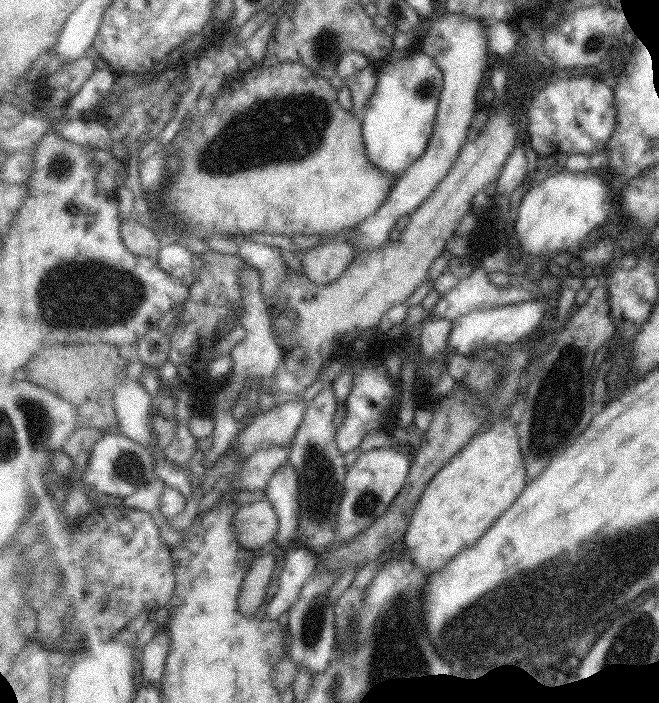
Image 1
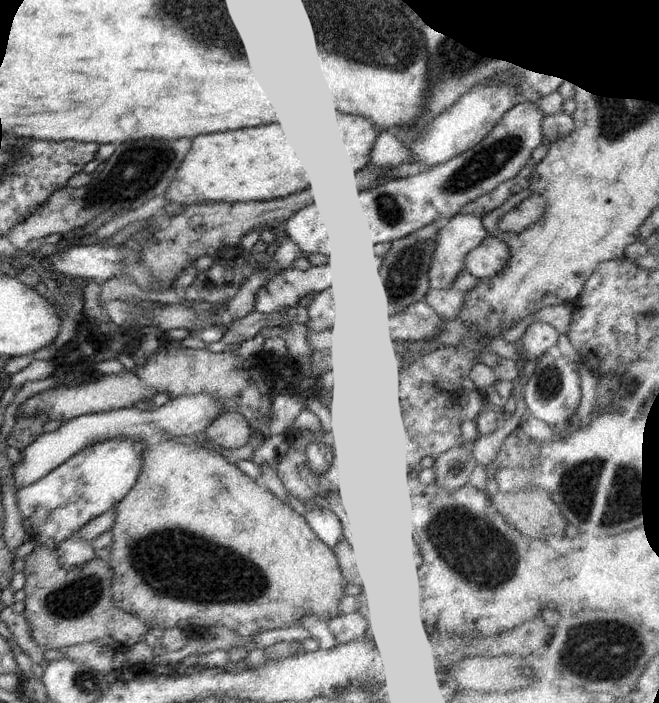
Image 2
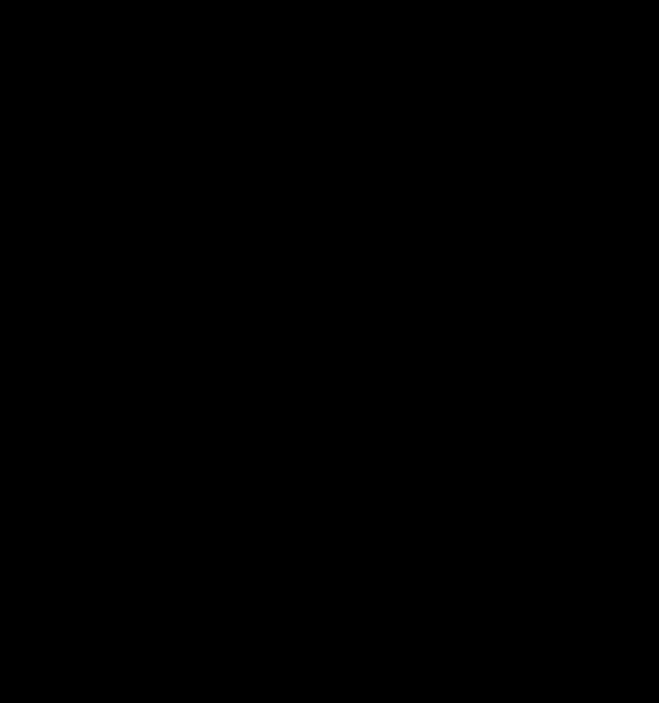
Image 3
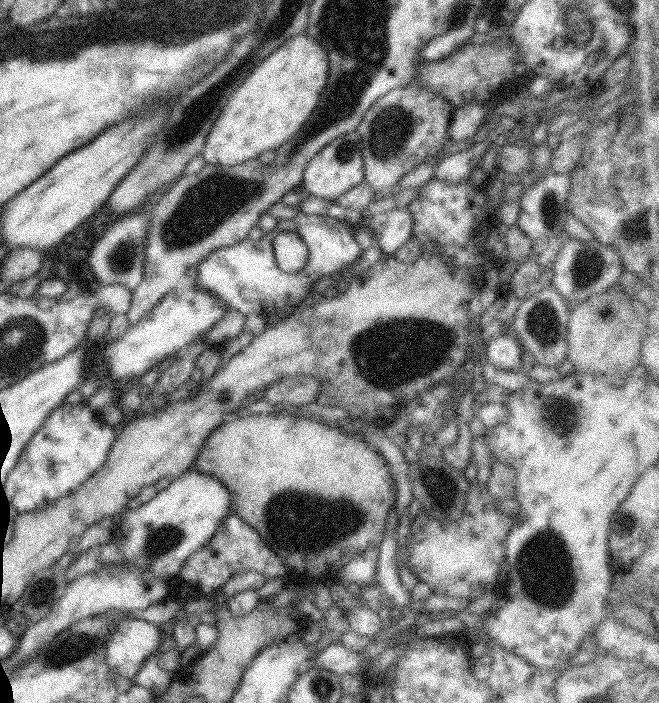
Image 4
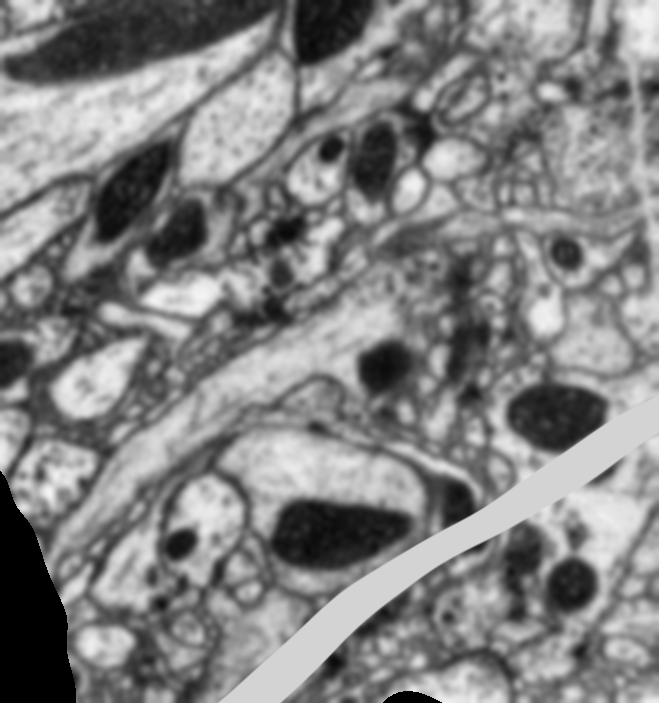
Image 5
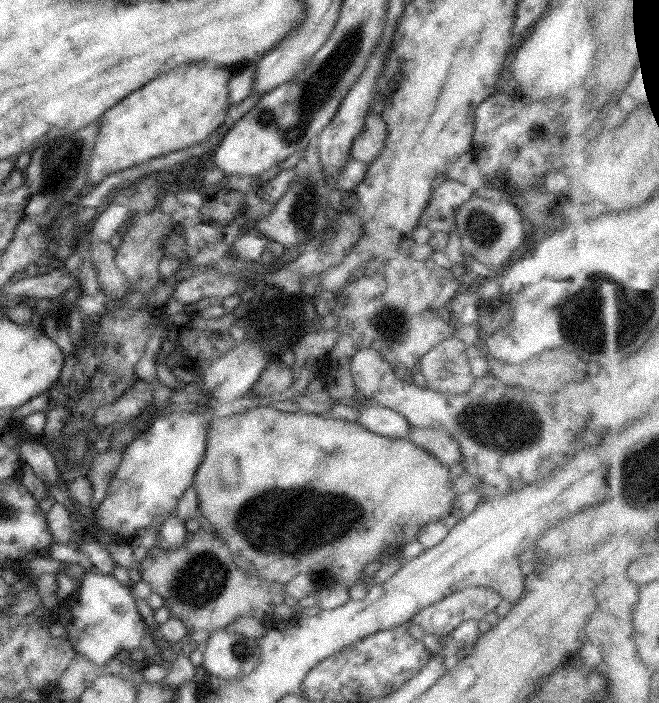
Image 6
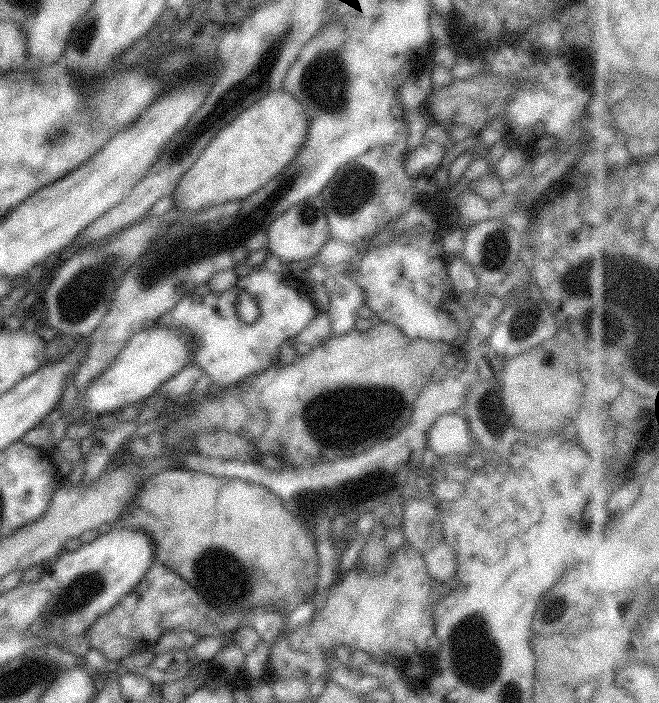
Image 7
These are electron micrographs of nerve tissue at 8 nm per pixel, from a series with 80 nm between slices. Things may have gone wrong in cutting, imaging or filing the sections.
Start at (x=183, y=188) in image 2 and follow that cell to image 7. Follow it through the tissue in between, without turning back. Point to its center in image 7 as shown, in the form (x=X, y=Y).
(x=252, y=151)

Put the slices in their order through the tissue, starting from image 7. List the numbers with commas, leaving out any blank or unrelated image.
7, 4, 5, 1, 2, 6

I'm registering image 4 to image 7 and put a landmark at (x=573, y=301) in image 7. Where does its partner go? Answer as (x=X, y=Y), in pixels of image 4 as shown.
(x=632, y=246)

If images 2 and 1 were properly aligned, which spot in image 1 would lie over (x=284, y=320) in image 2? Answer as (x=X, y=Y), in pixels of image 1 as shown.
(x=350, y=384)

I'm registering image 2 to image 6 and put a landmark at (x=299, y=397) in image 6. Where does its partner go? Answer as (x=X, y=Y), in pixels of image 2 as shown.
(x=249, y=460)

